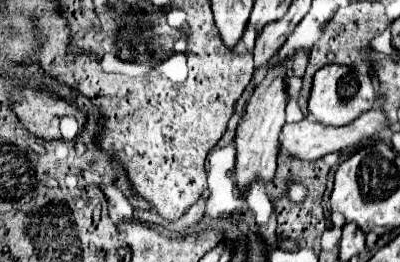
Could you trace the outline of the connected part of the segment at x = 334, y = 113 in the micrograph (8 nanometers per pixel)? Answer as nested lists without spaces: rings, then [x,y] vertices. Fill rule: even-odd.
[[[325,65],[315,73],[313,89],[309,97],[309,113],[317,117],[317,121],[325,125],[347,125],[349,121],[357,119],[361,113],[373,109],[373,95],[375,87],[369,75],[359,73],[349,65]]]

